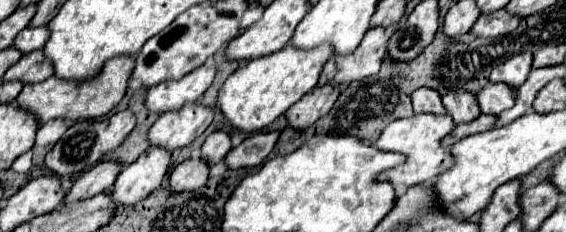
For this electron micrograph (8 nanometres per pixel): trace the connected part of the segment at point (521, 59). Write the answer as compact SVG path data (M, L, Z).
M532 53L514 55L512 59L494 67L494 71L490 73L490 81L506 83L510 87L522 85L522 81L526 81L526 75L530 75L530 71L532 71L532 59L534 59Z

